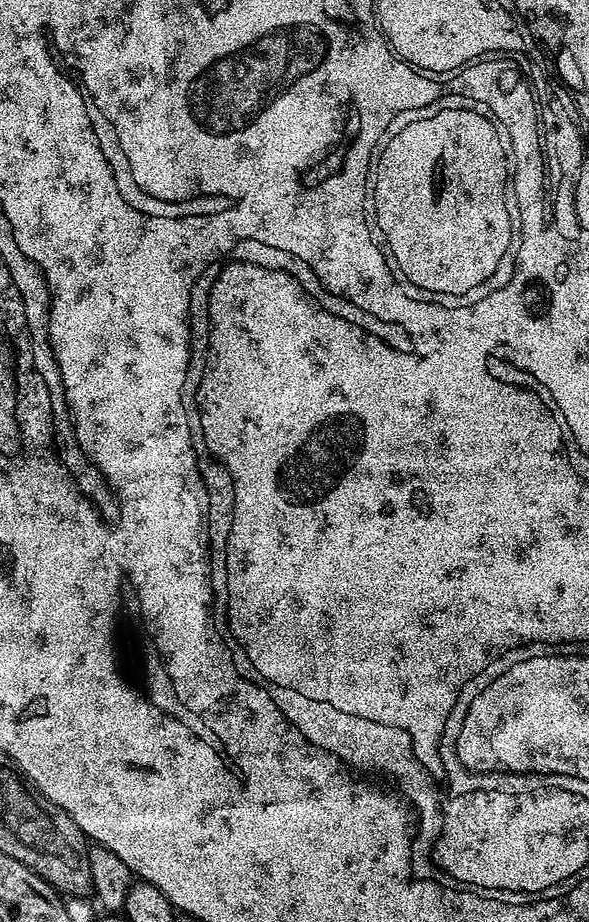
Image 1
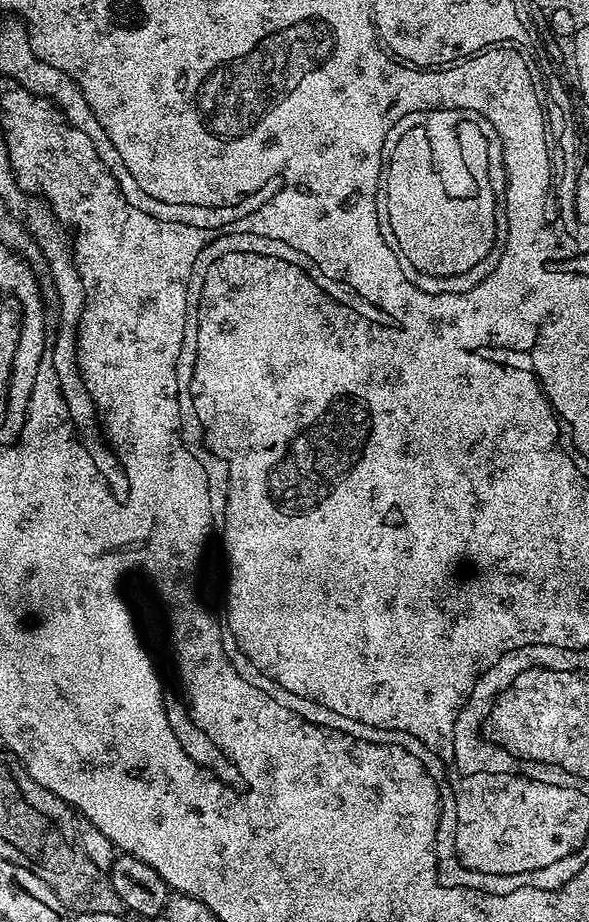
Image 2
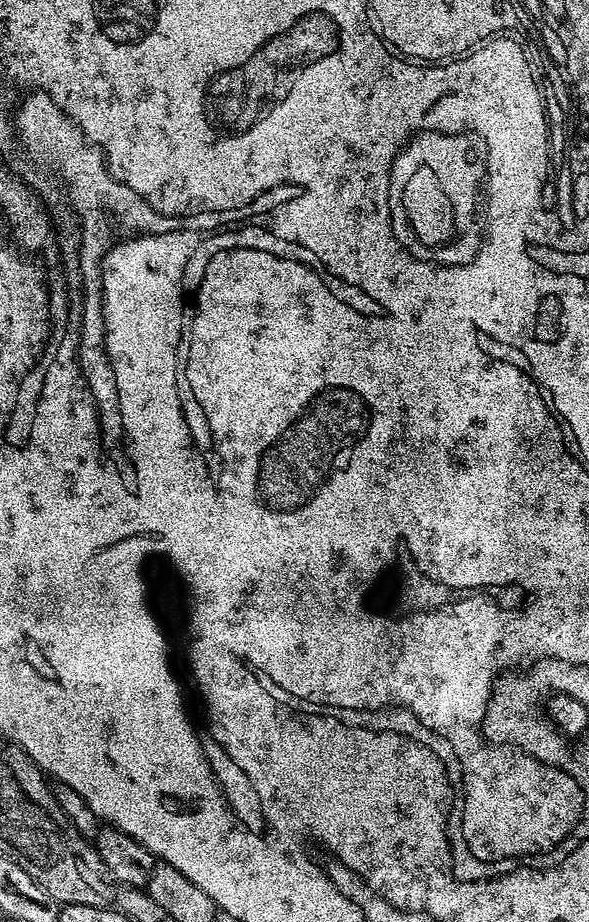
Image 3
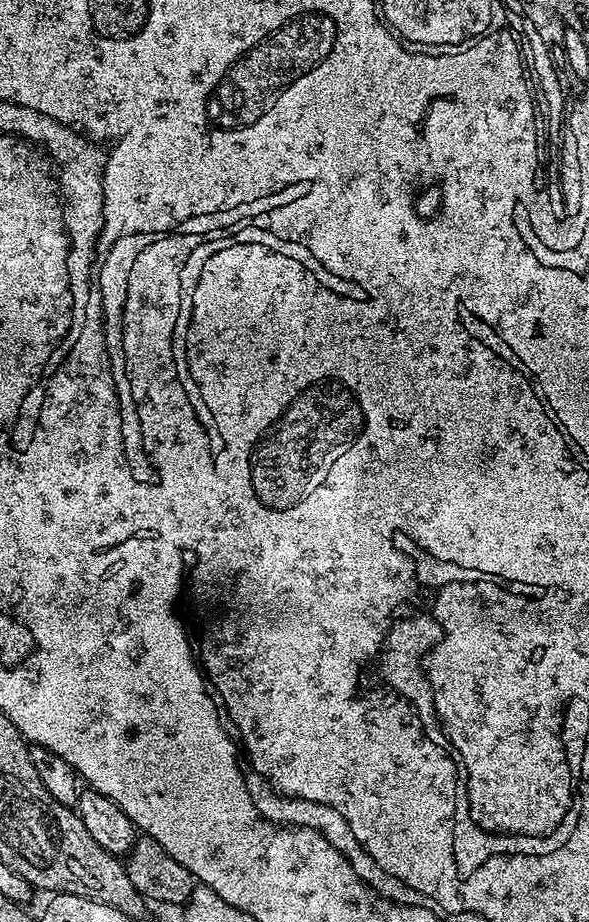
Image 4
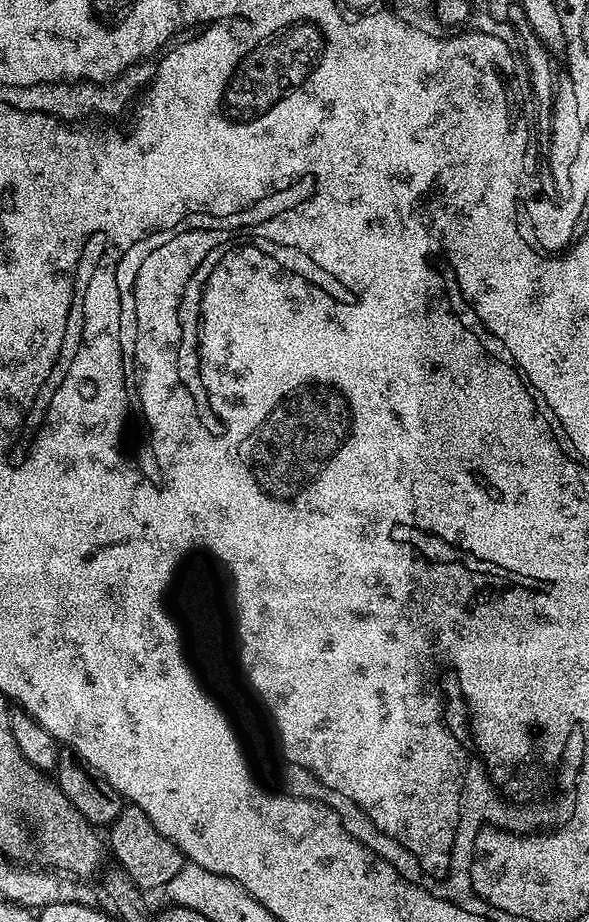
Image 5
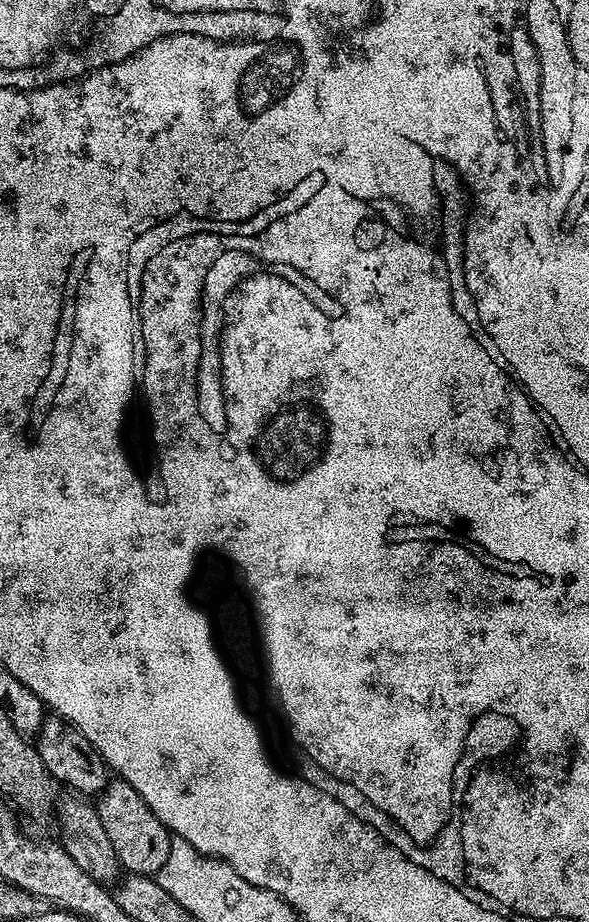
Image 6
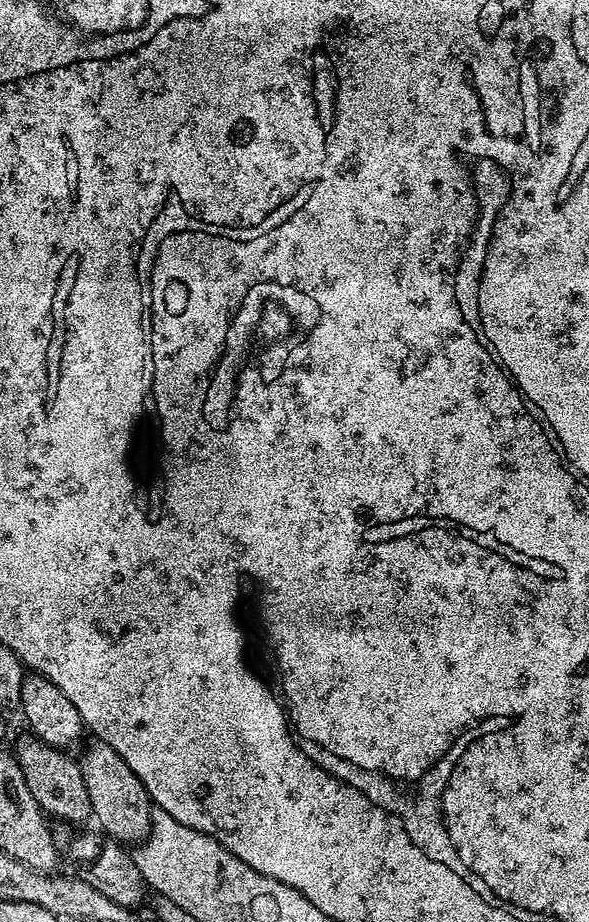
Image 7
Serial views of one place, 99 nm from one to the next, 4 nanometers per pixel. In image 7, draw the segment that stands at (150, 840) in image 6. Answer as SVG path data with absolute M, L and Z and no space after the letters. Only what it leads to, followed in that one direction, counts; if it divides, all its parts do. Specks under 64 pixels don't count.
M92 742L85 750L84 756L79 757L79 762L82 778L86 782L86 794L90 794L92 816L101 824L99 827L111 839L118 840L125 846L139 845L147 836L148 828L152 824L154 805L138 774L134 774L134 770L126 766L118 750L99 742Z

